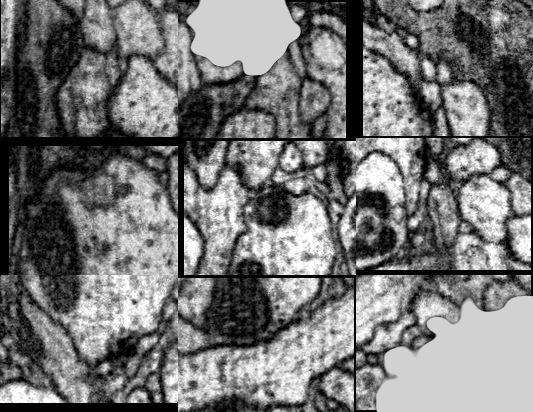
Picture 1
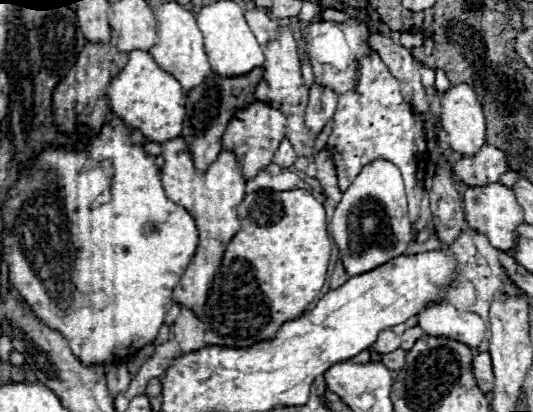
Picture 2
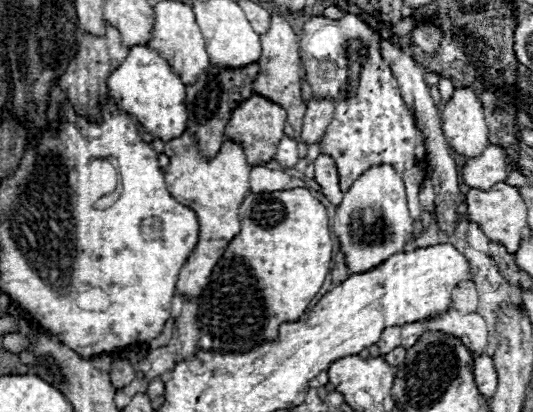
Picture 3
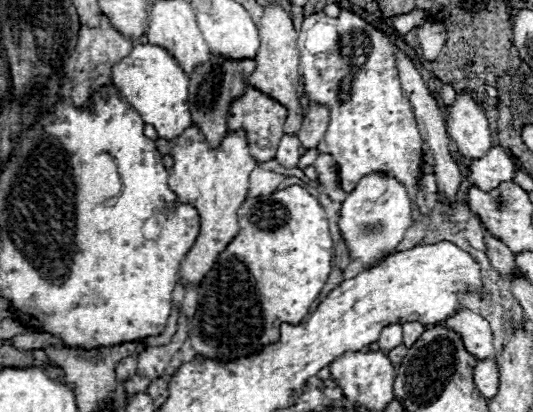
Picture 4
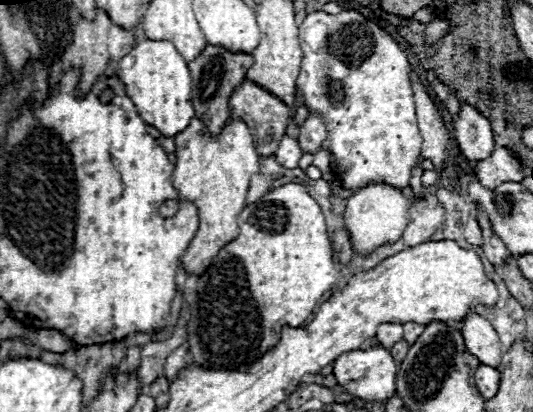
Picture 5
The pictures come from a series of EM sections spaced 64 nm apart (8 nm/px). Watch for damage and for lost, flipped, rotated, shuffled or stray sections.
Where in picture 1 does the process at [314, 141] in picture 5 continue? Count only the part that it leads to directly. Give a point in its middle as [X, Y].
[315, 100]

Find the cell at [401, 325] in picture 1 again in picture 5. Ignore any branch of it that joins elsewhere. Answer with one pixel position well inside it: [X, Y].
[388, 334]

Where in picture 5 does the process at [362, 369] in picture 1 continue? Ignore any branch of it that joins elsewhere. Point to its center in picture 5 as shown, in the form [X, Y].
[371, 374]

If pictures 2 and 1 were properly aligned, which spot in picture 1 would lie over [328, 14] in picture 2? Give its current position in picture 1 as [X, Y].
[319, 15]

